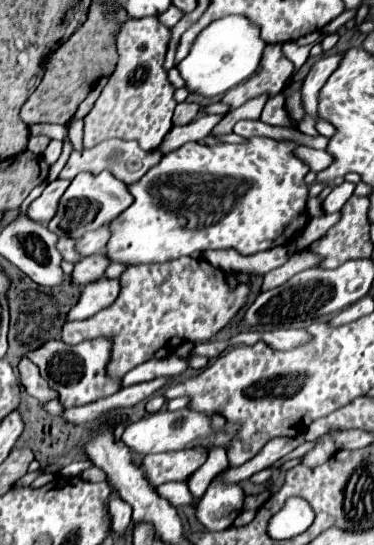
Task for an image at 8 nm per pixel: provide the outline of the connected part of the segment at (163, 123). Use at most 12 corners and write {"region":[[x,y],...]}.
{"region":[[131,19],[117,69],[85,117],[85,149],[153,151],[173,127],[169,29]]}

